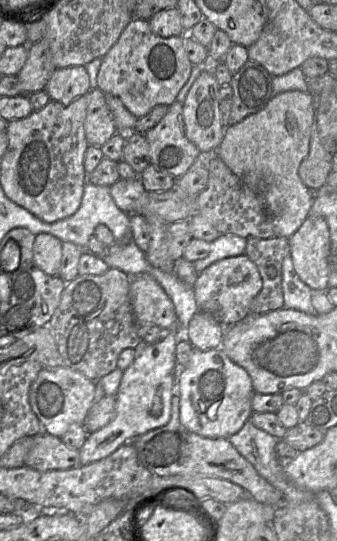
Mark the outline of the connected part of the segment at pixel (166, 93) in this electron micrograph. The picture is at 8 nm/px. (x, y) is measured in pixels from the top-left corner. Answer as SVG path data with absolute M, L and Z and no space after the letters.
M132 18L116 43L102 57L97 87L104 94L119 98L137 119L157 105L170 106L189 79L193 64L185 48L184 35L163 38L155 35L148 20Z

